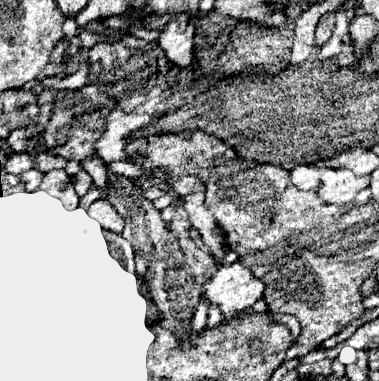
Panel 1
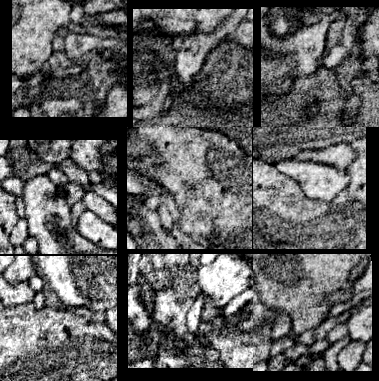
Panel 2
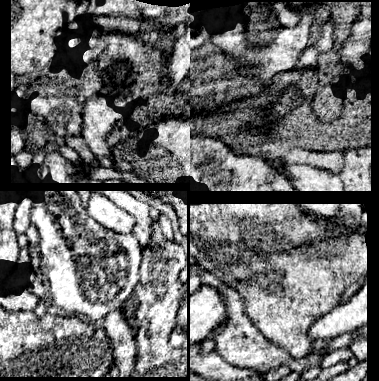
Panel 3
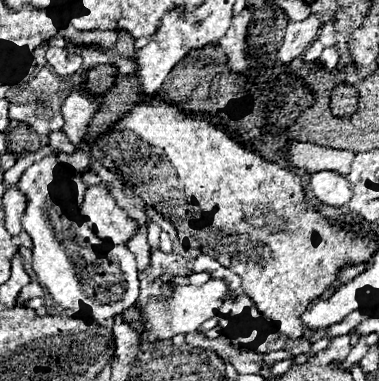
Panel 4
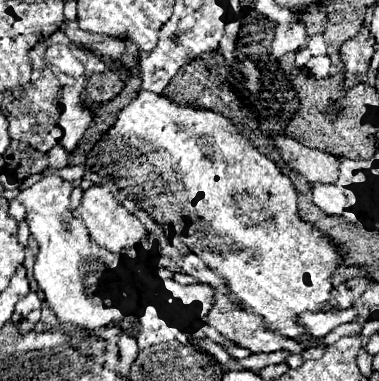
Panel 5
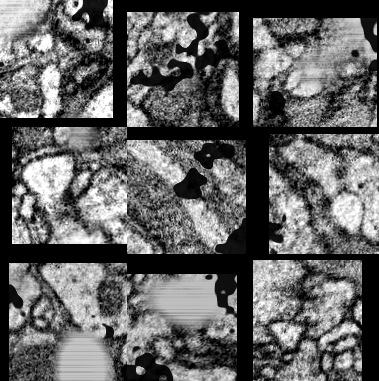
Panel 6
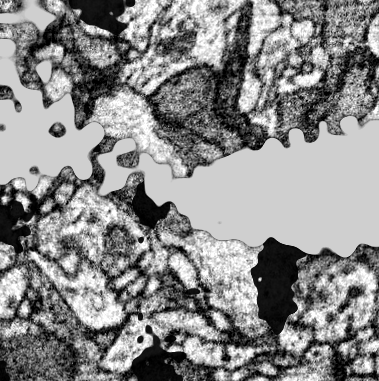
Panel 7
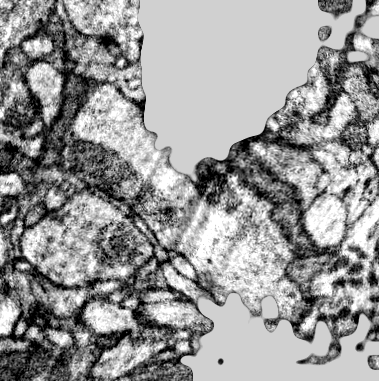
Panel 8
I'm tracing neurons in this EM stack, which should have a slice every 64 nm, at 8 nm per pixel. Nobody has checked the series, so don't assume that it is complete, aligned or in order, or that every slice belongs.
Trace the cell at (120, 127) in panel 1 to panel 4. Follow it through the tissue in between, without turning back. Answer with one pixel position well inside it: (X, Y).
(78, 109)

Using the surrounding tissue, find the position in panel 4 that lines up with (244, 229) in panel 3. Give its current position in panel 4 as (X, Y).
(260, 220)

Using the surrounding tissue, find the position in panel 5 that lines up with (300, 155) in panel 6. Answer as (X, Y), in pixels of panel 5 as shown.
(283, 150)

